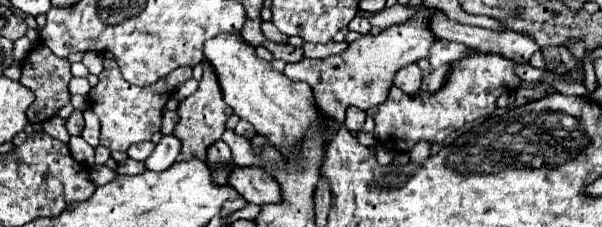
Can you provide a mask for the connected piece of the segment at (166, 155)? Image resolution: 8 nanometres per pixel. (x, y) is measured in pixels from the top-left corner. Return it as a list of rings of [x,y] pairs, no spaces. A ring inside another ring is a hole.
[[[173,134],[163,136],[161,142],[157,144],[155,152],[145,160],[145,166],[153,172],[163,172],[163,170],[167,170],[169,166],[175,164],[179,154],[181,154],[181,140],[175,138]]]

